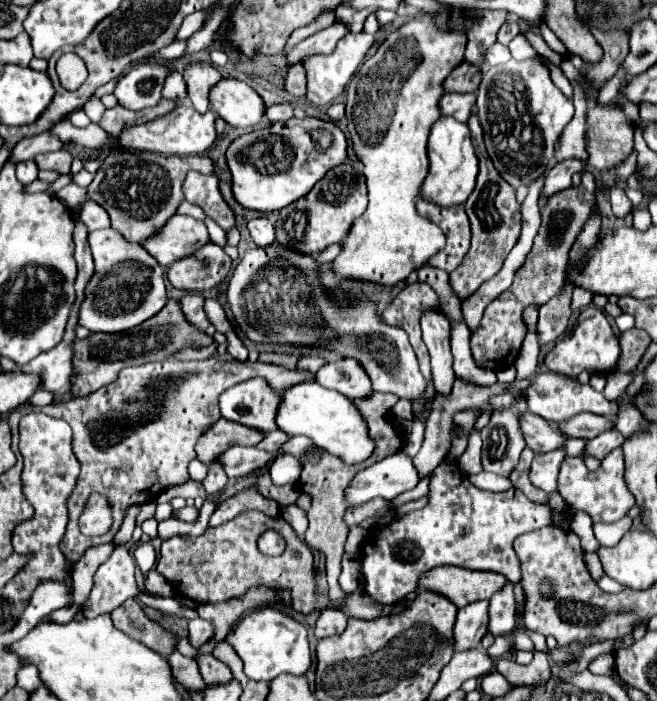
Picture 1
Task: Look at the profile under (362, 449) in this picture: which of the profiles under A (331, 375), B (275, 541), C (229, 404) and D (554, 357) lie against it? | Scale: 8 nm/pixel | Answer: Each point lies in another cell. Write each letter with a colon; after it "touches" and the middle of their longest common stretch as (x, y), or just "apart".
A: touches (334, 390)
B: apart
C: touches (277, 410)
D: apart

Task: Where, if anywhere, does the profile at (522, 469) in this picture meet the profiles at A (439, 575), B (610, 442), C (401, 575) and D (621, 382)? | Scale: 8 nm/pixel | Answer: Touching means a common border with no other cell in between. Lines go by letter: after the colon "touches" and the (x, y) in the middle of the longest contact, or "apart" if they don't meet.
A: apart
B: apart
C: touches (528, 497)
D: apart

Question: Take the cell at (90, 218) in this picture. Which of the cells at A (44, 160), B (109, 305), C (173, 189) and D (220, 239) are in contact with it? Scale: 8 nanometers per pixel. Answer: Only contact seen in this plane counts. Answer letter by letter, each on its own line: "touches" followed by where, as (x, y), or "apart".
A: apart
B: touches (99, 229)
C: touches (103, 209)
D: apart

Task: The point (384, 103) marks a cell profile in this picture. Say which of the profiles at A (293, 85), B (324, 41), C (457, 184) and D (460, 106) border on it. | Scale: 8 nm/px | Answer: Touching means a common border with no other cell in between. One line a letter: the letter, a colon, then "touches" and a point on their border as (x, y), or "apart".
A: apart
B: apart
C: touches (427, 155)
D: touches (439, 104)

